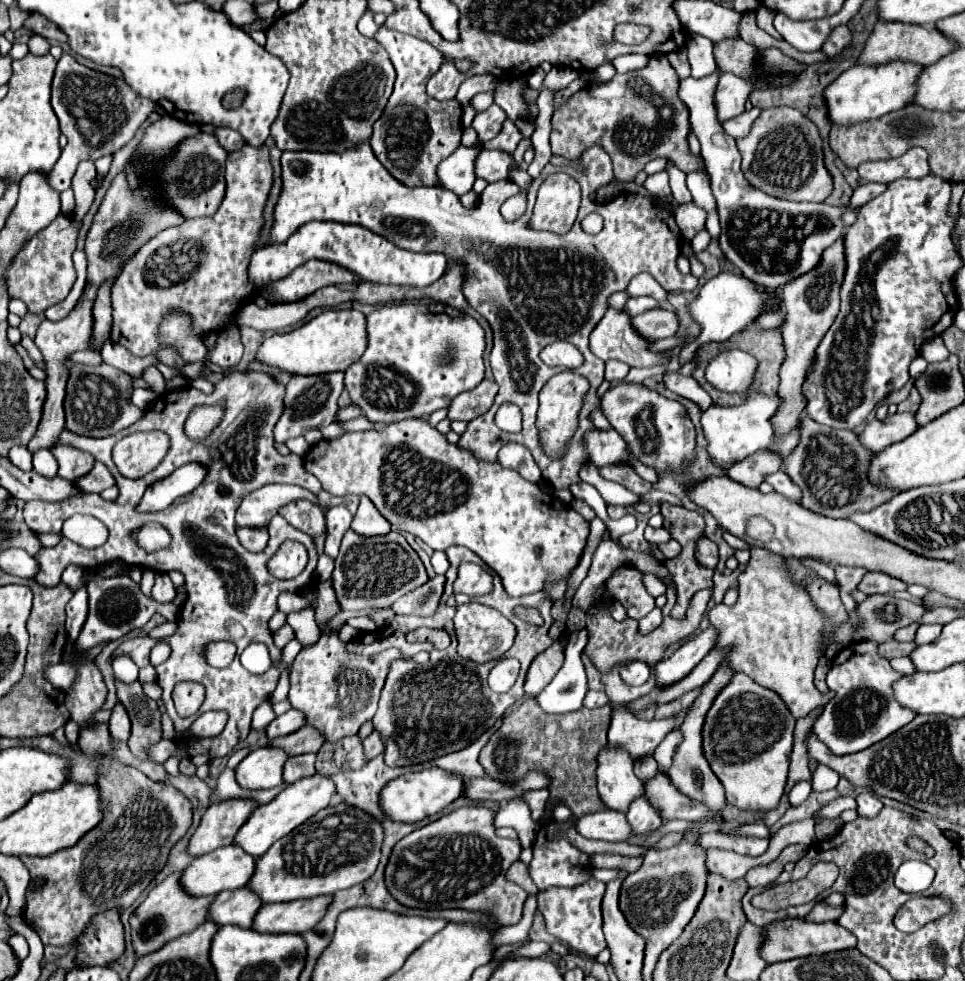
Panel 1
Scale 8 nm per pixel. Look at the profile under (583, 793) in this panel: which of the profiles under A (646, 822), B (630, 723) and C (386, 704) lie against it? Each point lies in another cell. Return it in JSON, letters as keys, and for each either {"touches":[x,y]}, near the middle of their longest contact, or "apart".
{"A":"apart","B":{"touches":[608,726]},"C":{"touches":[508,710]}}

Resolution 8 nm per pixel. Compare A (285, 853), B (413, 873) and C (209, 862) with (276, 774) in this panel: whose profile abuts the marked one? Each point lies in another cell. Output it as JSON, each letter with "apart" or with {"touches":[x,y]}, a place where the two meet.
{"A":"apart","B":"apart","C":"apart"}

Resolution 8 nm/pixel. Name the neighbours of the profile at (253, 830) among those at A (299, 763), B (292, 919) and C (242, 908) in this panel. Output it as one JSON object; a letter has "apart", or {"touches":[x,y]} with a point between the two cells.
{"A":{"touches":[300,777]},"B":"apart","C":"apart"}

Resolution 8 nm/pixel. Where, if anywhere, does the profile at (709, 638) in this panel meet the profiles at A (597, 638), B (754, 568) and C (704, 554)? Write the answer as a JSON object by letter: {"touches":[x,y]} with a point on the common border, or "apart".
{"A":{"touches":[691,635]},"B":{"touches":[718,634]},"C":"apart"}

